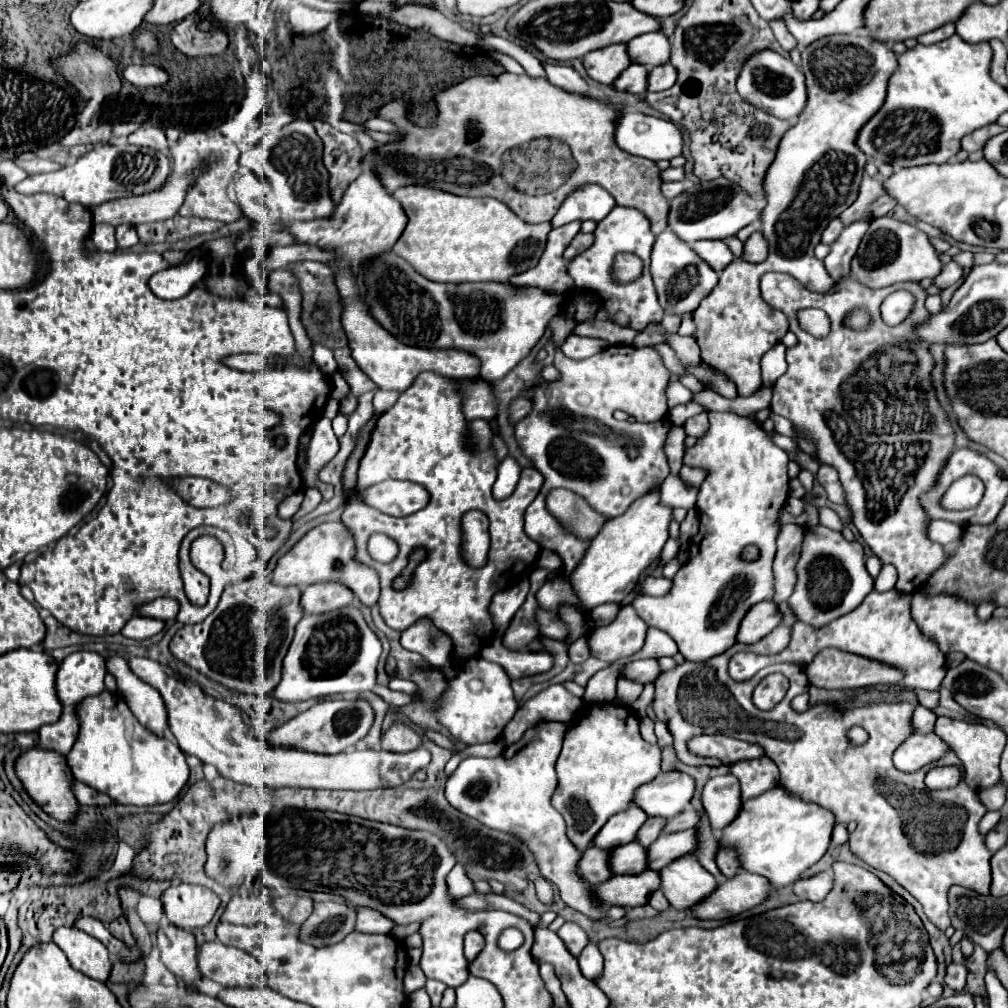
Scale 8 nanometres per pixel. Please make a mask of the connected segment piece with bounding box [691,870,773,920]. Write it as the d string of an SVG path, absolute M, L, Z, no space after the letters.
M741 870L739 876L719 884L717 890L691 912L701 920L725 920L763 904L773 892L767 878Z

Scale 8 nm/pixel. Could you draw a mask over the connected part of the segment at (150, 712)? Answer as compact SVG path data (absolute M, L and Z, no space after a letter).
M121 656L107 658L105 666L107 672L117 678L117 692L123 696L123 700L127 700L135 718L157 736L167 736L167 710L159 692L133 676L127 660Z

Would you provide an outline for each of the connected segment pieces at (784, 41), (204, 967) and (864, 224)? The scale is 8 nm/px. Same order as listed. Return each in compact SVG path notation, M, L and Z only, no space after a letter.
M773 20L773 22L771 22L771 28L773 28L773 32L775 32L777 42L781 44L781 48L783 48L785 52L791 52L791 50L799 48L797 40L787 32L787 28L785 28L785 24L783 24L781 20Z
M217 940L199 946L197 962L201 974L221 986L265 986L267 982L263 966L251 954Z
M861 220L861 222L853 222L851 226L847 226L841 236L835 240L835 244L831 246L831 252L827 254L825 268L829 272L829 276L833 276L833 280L845 280L851 276L851 260L859 248L859 242L863 238L863 234L867 232L869 222Z

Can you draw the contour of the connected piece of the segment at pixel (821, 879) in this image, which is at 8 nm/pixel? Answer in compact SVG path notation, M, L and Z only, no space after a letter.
M821 872L813 878L807 880L797 880L795 882L795 894L799 896L799 900L811 900L811 902L821 902L825 900L825 896L831 892L833 888L833 874L829 872Z

